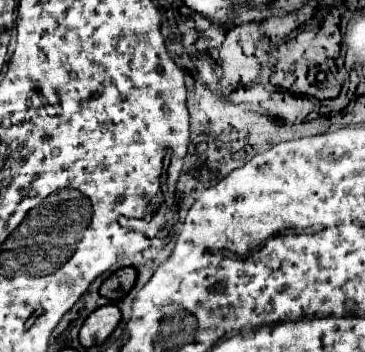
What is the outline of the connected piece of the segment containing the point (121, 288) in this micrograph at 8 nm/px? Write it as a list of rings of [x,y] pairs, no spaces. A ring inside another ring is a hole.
[[[120,268],[100,286],[100,294],[104,298],[108,298],[110,302],[118,302],[124,296],[128,296],[134,282],[136,282],[136,270],[134,268]]]

